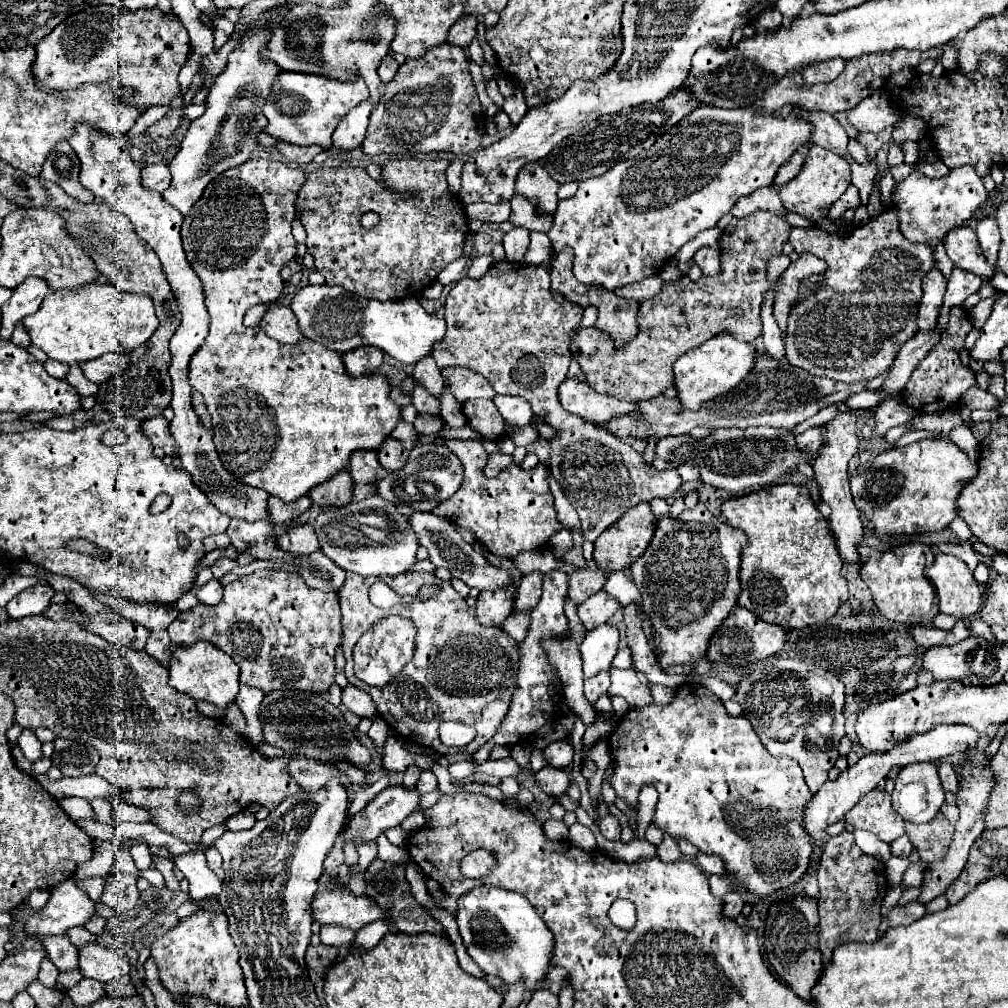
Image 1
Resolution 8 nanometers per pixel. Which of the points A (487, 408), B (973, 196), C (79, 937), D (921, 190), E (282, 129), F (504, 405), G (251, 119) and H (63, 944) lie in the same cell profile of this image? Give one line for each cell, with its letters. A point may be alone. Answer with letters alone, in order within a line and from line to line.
A
B D
C
E
F
G
H

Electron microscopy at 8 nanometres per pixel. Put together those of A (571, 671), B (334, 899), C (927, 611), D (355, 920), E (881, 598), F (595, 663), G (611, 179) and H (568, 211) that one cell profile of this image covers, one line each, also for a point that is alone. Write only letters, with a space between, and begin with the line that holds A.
A
B D
C E
F
G H

